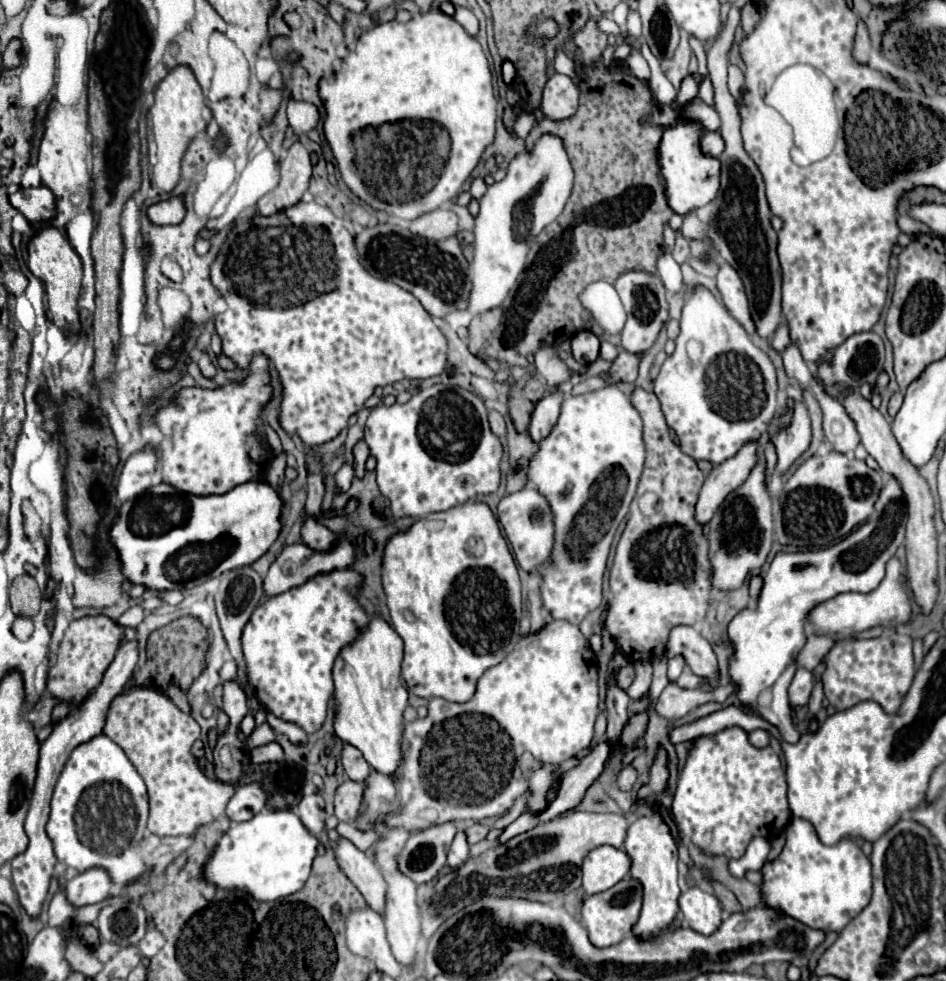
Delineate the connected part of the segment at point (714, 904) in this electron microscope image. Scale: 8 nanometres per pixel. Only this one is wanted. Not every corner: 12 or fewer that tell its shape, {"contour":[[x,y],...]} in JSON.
{"contour":[[688,888],[678,898],[688,926],[712,934],[722,922],[714,894]]}

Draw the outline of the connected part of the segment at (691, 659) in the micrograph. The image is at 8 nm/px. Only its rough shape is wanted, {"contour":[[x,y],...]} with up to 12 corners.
{"contour":[[674,626],[664,654],[682,654],[718,686],[716,654],[692,626]]}

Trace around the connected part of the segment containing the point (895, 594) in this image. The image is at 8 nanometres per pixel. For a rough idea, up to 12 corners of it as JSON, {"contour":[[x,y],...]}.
{"contour":[[898,558],[868,594],[844,592],[816,604],[816,636],[848,636],[908,622]]}

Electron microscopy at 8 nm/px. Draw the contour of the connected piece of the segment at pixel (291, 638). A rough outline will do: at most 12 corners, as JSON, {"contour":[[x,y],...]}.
{"contour":[[352,570],[260,604],[248,680],[274,716],[316,732],[332,664],[368,624]]}

